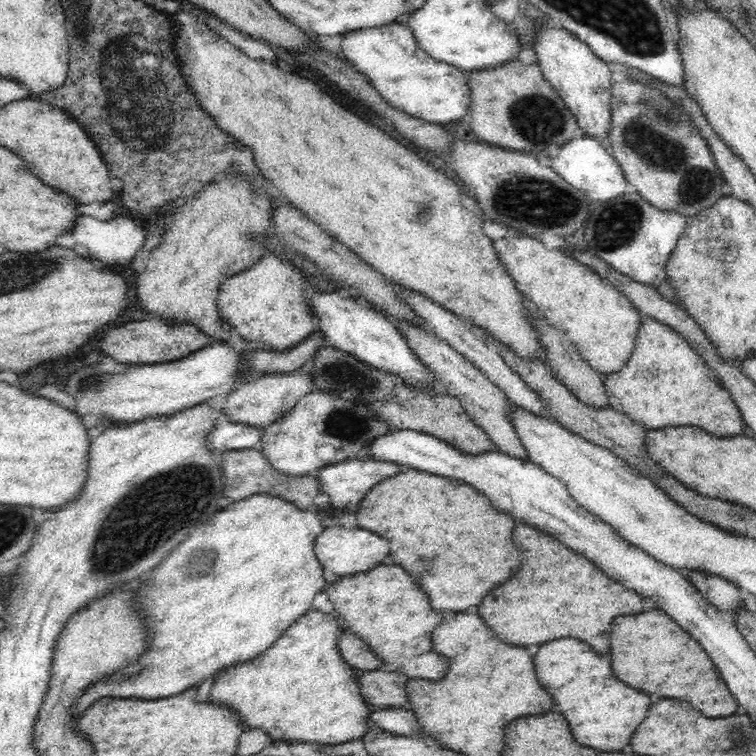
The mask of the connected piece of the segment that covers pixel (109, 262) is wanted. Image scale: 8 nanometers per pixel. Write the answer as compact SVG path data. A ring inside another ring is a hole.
M80 216L73 220L69 229L74 229L74 240L78 244L88 246L88 256L92 256L92 259L98 258L102 264L106 264L106 268L131 262L146 240L146 230L128 216L120 216L120 218L108 220L108 222L96 220L92 216Z

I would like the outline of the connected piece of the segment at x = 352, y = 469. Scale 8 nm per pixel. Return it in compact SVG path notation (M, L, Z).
M362 453L352 459L322 466L315 475L318 478L319 492L330 496L328 504L342 509L346 508L346 505L350 502L358 504L375 483L384 478L390 478L391 475L398 474L401 470L403 468L398 463L375 461L372 457L365 456L365 453Z

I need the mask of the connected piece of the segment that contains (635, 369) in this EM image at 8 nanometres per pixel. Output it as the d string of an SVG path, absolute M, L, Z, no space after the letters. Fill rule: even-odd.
M648 316L639 320L638 334L630 358L619 370L603 376L608 404L618 411L624 411L636 419L647 430L666 426L696 426L712 435L743 435L745 422L740 409L731 394L715 377L707 362L689 345L689 342L666 323Z

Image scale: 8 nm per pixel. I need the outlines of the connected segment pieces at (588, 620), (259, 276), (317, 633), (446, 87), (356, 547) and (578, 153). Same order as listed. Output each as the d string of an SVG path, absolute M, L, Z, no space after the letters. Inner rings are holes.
M517 522L513 538L514 544L522 550L524 556L518 574L512 576L508 582L504 582L500 588L492 590L484 598L482 606L477 606L478 614L498 634L500 640L516 646L530 646L530 644L550 642L554 638L578 638L582 642L588 642L594 648L594 652L602 654L610 648L612 620L622 614L633 615L642 612L647 598L635 590L628 590L622 583L610 580L610 576L601 568L594 566L590 559L578 554L577 551L570 550L543 531Z
M265 252L248 270L227 278L219 290L219 316L234 327L248 342L264 342L264 350L286 352L294 348L319 328L319 322L308 311L305 291L310 286L306 273L276 253Z
M310 609L291 623L268 650L252 660L239 662L218 673L208 700L230 708L231 712L237 714L243 728L258 728L269 733L276 740L275 744L286 743L287 738L325 745L340 744L363 737L369 730L370 708L360 693L355 669L340 654L338 642L342 628L345 628L344 623L335 612Z
M392 25L385 26L384 29L362 30L346 36L340 35L339 38L342 38L342 48L345 50L346 59L350 60L350 64L356 67L358 72L364 74L388 102L392 102L404 113L433 122L435 125L460 121L465 114L470 113L470 107L473 106L473 92L470 91L468 85L468 80L472 77L471 72L462 71L449 63L432 59L426 50L422 50L421 44L414 39L414 32L410 31L407 26Z
M344 526L324 528L315 539L314 552L322 563L323 570L329 570L341 578L371 570L370 566L378 566L378 562L384 562L390 554L386 546L386 538L382 538L377 532L370 532L358 526L352 529Z
M577 135L561 146L559 155L552 160L550 167L558 173L570 186L581 190L591 205L606 202L622 194L633 191L633 186L628 184L621 164L610 154L610 151L596 138Z

